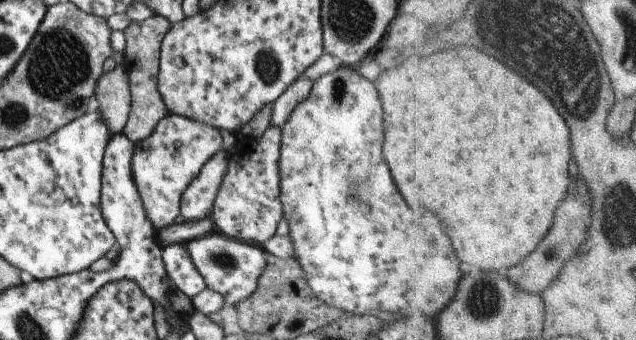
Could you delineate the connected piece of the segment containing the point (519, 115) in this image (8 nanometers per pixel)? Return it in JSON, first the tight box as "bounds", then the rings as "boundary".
{"bounds":[372,47,573,272],"boundary":[[[459,47],[459,49],[445,51],[445,53],[435,53],[427,59],[407,59],[405,65],[401,63],[397,67],[393,65],[393,67],[382,70],[372,84],[379,93],[379,99],[383,105],[382,130],[385,139],[381,147],[381,157],[391,173],[391,179],[397,191],[405,199],[405,203],[411,203],[411,207],[419,203],[423,203],[423,207],[431,207],[431,211],[435,211],[439,219],[443,219],[445,231],[447,235],[451,235],[451,241],[453,241],[453,247],[459,259],[473,267],[504,272],[530,256],[533,249],[537,249],[537,245],[551,229],[555,209],[565,199],[567,187],[571,183],[571,175],[569,175],[569,163],[573,155],[571,153],[571,131],[563,115],[557,111],[557,107],[535,85],[521,79],[519,73],[515,73],[513,69],[505,67],[497,59],[473,47]]]}

